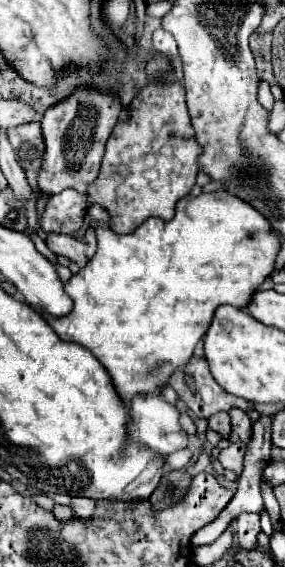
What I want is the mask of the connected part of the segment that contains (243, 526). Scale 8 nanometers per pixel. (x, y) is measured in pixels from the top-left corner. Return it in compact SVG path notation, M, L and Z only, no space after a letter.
M241 513L237 517L237 541L243 549L253 549L259 533L259 517L255 513Z

